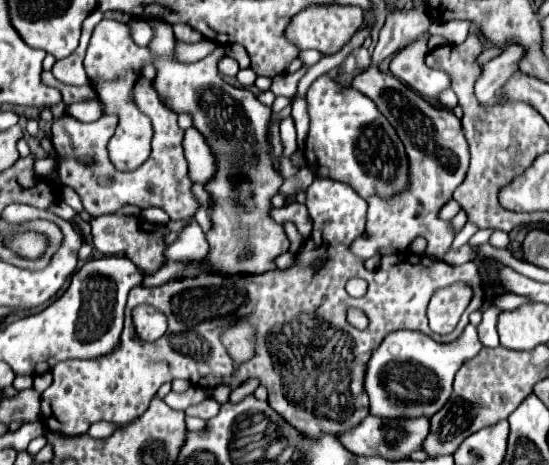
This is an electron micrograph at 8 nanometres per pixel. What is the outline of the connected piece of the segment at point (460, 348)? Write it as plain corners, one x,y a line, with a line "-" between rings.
468,324
454,342
436,342
416,330
396,330
388,334
372,352
366,366
364,388
370,398
370,414
380,418
420,418
434,416
450,398
456,370
480,352
482,344
476,328

